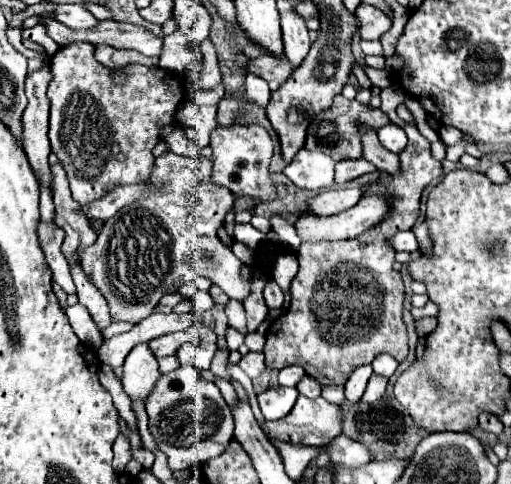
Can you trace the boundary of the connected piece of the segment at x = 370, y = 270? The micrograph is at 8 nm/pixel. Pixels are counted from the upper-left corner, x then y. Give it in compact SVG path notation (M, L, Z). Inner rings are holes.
M384 88L380 98L380 110L408 136L408 146L398 154L402 174L398 178L386 176L360 190L362 194L386 194L390 198L390 214L354 240L302 244L296 252L300 270L292 280L292 302L284 316L276 318L266 332L264 354L268 368L282 370L296 364L322 386L346 384L358 366L372 364L378 354L390 354L396 362L408 356L408 334L402 322L404 284L402 276L392 268L396 252L388 244L388 238L414 226L420 194L434 178L442 176L442 164L432 158L430 142L418 128L406 124L396 114L396 106L404 100L396 100L398 94L390 88Z

